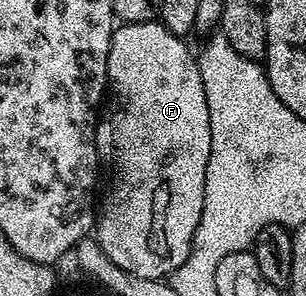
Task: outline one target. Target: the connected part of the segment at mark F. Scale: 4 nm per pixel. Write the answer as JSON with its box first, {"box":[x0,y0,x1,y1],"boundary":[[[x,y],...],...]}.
{"box":[94,21,212,280],"boundary":[[[160,21],[122,23],[115,26],[114,36],[108,49],[106,82],[109,95],[108,107],[110,103],[111,115],[107,119],[106,116],[99,118],[94,140],[98,146],[98,157],[104,168],[105,178],[106,175],[110,178],[110,184],[106,187],[106,196],[102,199],[102,207],[100,199],[100,206],[96,211],[96,238],[104,249],[104,253],[108,253],[108,257],[112,261],[116,261],[116,265],[120,265],[120,269],[145,279],[165,280],[173,275],[176,269],[180,269],[180,265],[184,265],[184,261],[188,261],[188,253],[192,249],[196,227],[200,225],[200,213],[204,213],[204,181],[208,173],[208,157],[212,149],[212,129],[210,128],[208,101],[204,97],[204,81],[200,77],[198,60],[195,52],[193,50],[190,52],[186,48],[186,42],[185,38],[173,35]]]}

